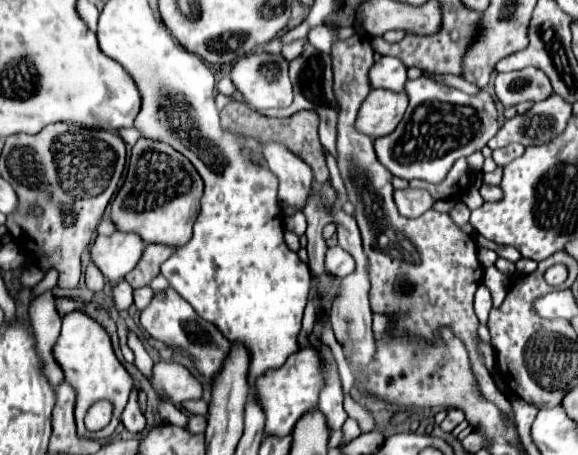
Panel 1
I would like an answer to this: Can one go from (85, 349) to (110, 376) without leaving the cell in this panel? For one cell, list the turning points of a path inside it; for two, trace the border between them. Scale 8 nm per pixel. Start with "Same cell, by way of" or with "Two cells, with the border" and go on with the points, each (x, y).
Same cell, by way of (105, 361)

